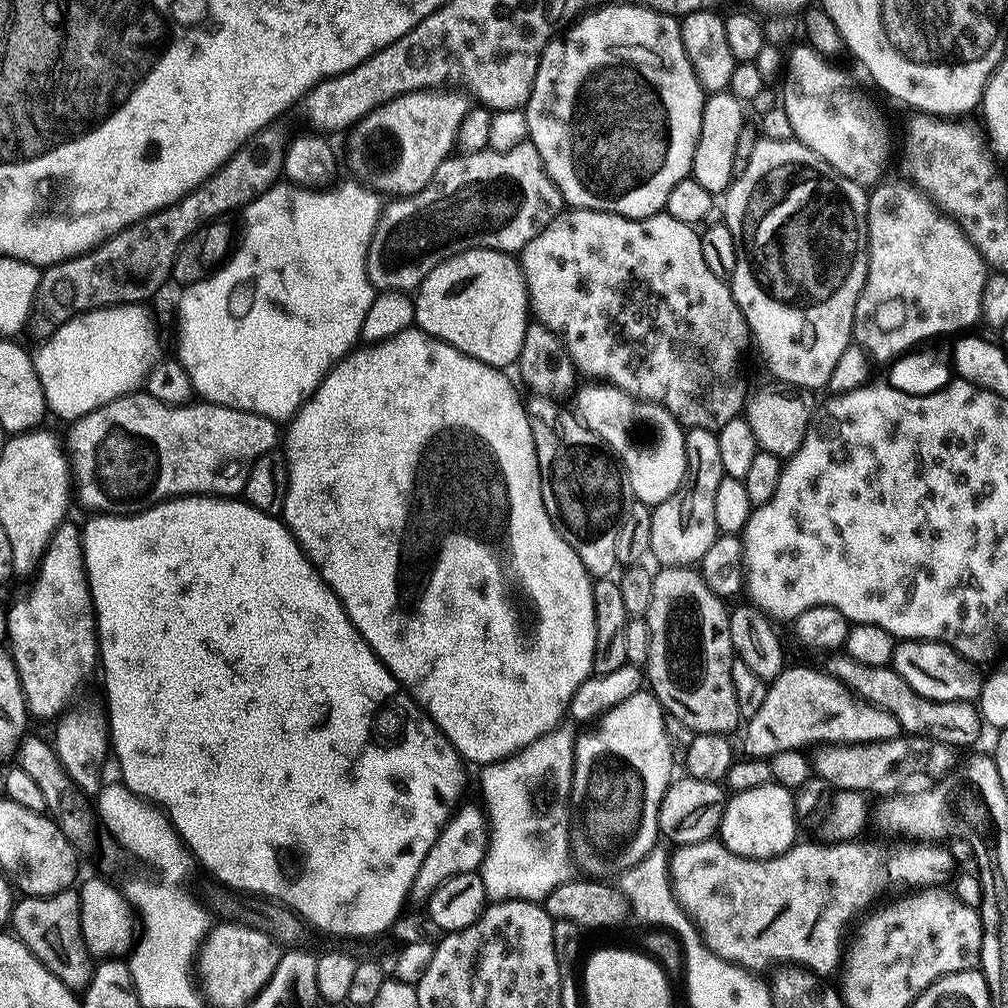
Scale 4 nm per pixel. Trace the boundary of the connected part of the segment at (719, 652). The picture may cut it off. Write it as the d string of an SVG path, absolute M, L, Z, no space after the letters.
M680 566L680 580L690 582L692 596L698 600L700 616L702 616L702 634L704 634L704 650L702 660L696 664L696 670L682 678L676 672L662 672L662 662L648 660L646 663L646 684L657 704L665 713L678 718L683 727L697 733L728 734L740 720L741 701L737 700L732 686L732 661L734 653L728 630L729 609L724 608L725 601L716 596L705 584L703 576L690 566Z

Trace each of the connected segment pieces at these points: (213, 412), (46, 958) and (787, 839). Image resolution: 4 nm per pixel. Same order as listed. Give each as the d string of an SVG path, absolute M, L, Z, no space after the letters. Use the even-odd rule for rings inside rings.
M135 390L122 395L108 403L112 408L112 416L124 420L128 428L140 424L140 446L146 450L146 436L154 442L156 450L160 452L160 470L162 470L162 488L165 488L169 497L186 496L189 494L211 494L232 498L241 491L242 470L240 464L249 462L271 453L272 447L277 447L278 432L276 436L277 421L271 416L260 416L256 412L243 412L225 404L210 404L207 402L189 402L187 404L167 404L154 398L147 390Z
M71 887L49 896L24 896L12 912L11 931L16 939L39 958L58 982L73 990L82 990L88 984L94 967L94 957L83 941L79 906L77 889Z
M778 783L762 784L753 788L733 791L722 804L724 813L720 816L721 844L740 855L752 855L757 858L773 855L797 843L796 823L798 817L793 804L793 793Z

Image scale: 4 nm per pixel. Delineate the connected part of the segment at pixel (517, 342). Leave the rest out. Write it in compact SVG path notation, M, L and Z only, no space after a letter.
M466 248L432 266L425 271L424 280L414 290L415 327L492 368L504 370L507 364L508 367L515 365L530 323L528 288L524 285L517 261L509 253L496 248Z

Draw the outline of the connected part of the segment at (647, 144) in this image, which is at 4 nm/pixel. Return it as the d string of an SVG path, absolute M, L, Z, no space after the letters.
M634 2L608 4L605 8L598 8L583 13L569 27L573 28L565 36L553 35L545 46L532 83L532 93L523 109L524 117L528 120L528 140L538 150L544 169L548 171L548 177L556 183L556 188L562 194L565 205L572 208L589 208L599 212L613 212L631 220L641 220L652 216L655 212L665 211L670 190L674 190L678 182L689 179L698 134L702 130L702 110L706 93L686 58L680 38L680 20L677 17L663 16L660 12L643 8Z

